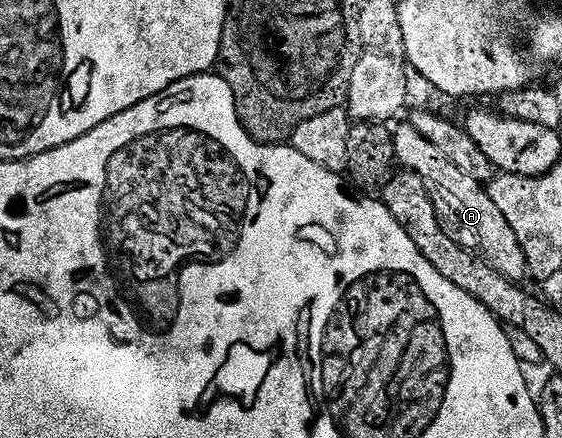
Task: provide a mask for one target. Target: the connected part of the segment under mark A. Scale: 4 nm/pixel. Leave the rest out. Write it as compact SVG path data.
M409 124L394 127L395 161L404 170L411 170L425 184L429 196L433 200L433 208L437 212L437 220L441 228L461 248L471 251L485 259L490 266L497 268L511 282L522 283L528 277L525 252L521 252L521 244L517 244L517 236L513 236L513 228L509 228L509 220L501 216L501 208L493 204L487 194L484 183L473 180L473 176L465 176L449 156L443 155L434 144L429 144L417 128Z

